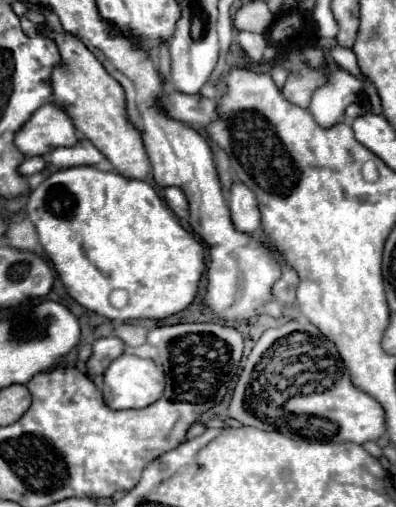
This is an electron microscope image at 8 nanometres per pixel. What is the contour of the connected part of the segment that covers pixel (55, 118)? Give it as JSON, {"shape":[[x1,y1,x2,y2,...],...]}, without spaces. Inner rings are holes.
{"shape":[[54,103,42,105,16,133,16,145,26,157,48,155,56,147,72,147,76,143,78,135,72,117]]}

